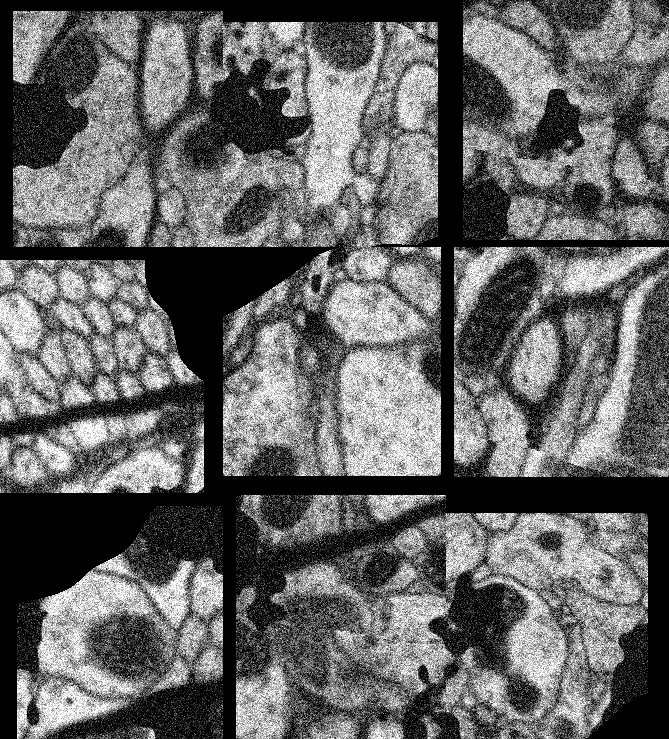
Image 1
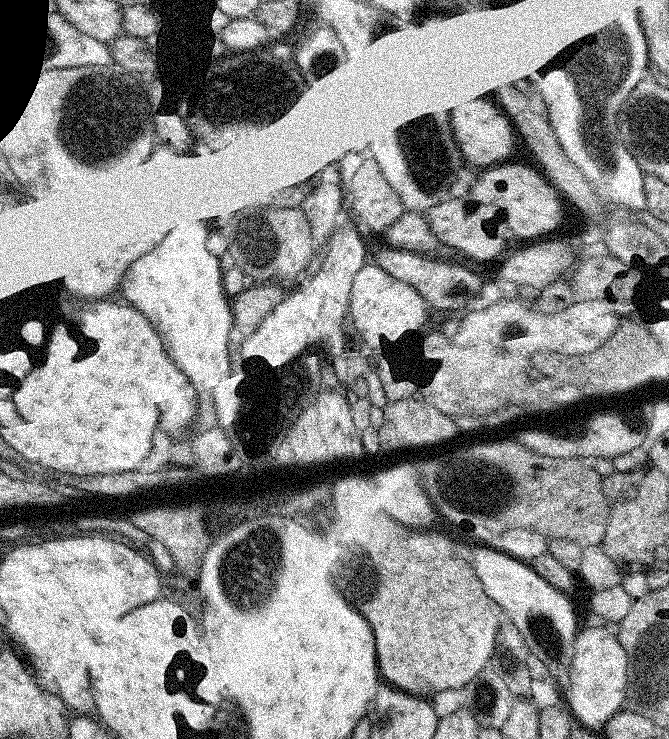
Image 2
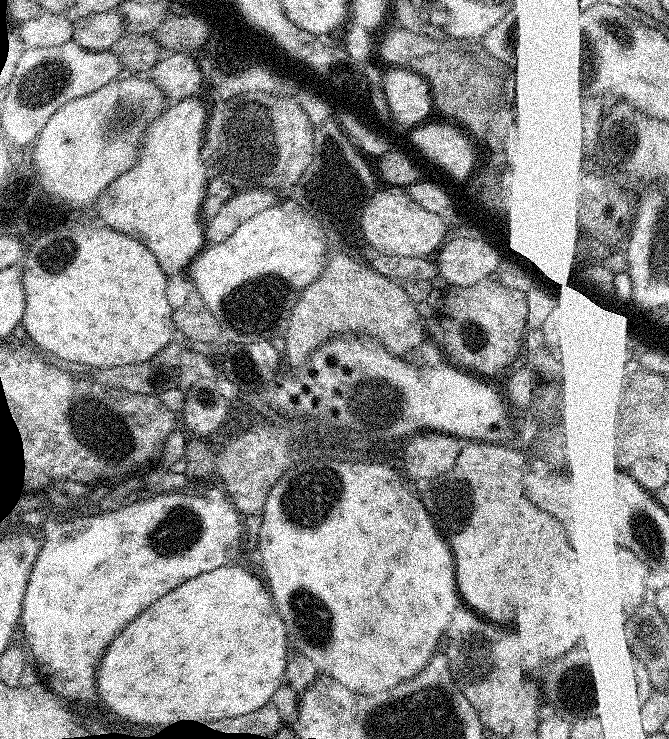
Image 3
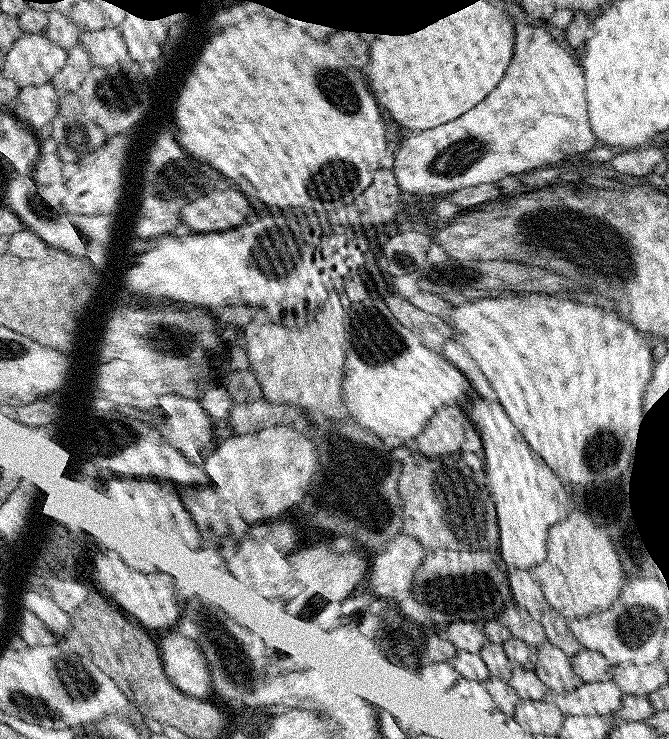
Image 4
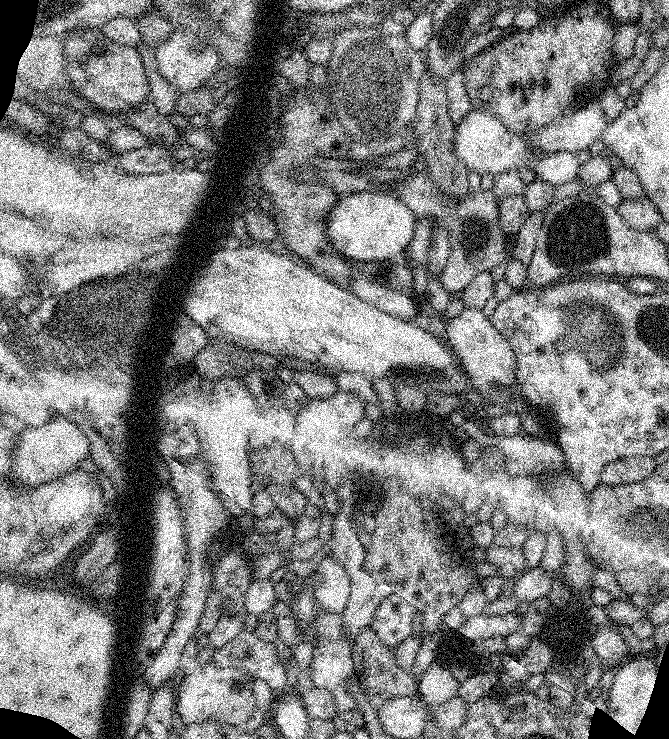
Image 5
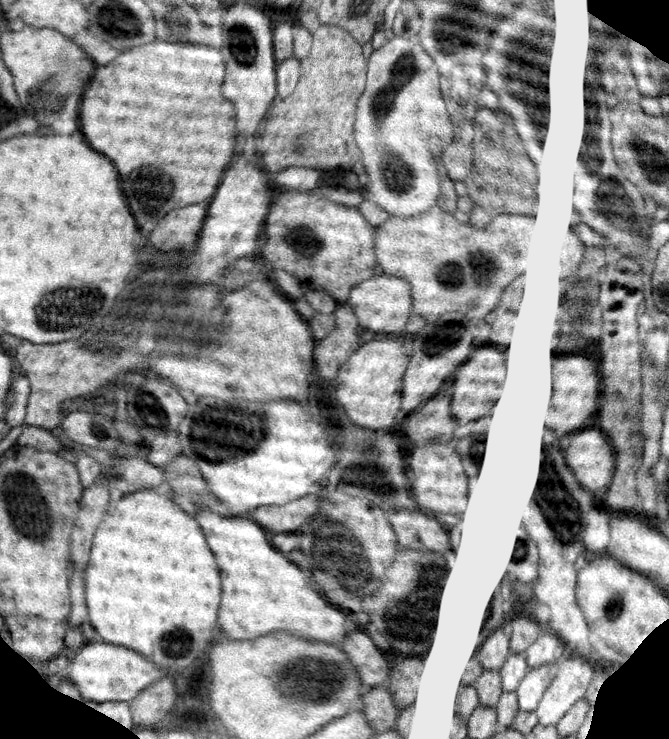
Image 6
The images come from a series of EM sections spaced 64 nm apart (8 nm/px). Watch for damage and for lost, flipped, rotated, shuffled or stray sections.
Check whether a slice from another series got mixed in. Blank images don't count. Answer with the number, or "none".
5

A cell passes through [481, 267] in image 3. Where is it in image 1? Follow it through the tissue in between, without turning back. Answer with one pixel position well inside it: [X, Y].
[521, 215]

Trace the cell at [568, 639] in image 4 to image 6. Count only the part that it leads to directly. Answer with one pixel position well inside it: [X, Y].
[380, 708]

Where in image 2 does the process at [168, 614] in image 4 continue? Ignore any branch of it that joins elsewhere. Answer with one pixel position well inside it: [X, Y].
[518, 189]

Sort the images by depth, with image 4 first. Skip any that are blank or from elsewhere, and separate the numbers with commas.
4, 3, 6, 1, 2

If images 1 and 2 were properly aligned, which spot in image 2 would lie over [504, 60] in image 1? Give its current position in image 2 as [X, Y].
[276, 343]

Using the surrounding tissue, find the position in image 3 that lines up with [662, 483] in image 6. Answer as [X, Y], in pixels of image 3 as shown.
[432, 18]

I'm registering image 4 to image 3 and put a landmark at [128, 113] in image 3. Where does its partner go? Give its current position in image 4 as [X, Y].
[552, 575]

